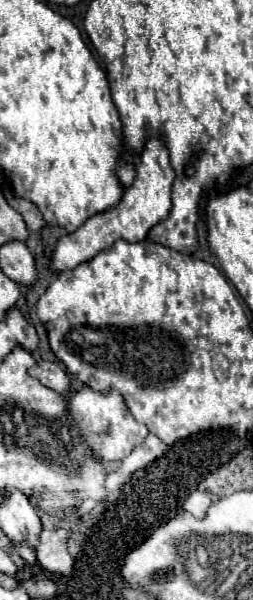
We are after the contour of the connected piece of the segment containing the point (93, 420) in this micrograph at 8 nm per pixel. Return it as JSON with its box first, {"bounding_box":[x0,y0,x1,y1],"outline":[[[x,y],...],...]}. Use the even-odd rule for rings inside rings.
{"bounding_box":[67,388,147,462],"outline":[[[83,388],[69,396],[67,406],[77,422],[77,428],[73,428],[73,436],[81,434],[93,450],[93,456],[101,458],[103,462],[123,460],[133,452],[135,446],[139,446],[147,438],[147,426],[143,426],[131,416],[121,394],[115,390],[107,390],[107,394],[101,394],[91,388]]]}

